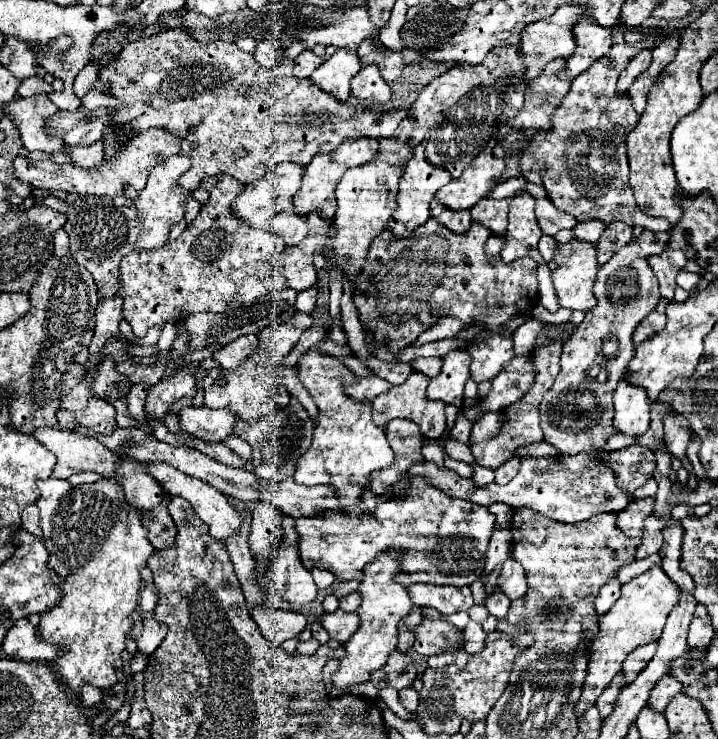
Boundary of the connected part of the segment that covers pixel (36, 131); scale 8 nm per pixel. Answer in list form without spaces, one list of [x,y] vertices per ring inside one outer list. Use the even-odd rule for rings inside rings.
[[[37,94],[29,98],[15,96],[13,100],[5,102],[3,110],[9,110],[7,114],[19,128],[23,146],[29,152],[39,150],[39,152],[53,154],[63,148],[61,138],[53,138],[45,130],[45,120],[57,112],[57,106],[49,100],[47,94]]]

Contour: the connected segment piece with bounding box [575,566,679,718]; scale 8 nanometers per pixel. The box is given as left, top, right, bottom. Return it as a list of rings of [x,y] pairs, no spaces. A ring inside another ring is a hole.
[[[651,566],[645,574],[621,586],[621,598],[613,604],[613,608],[607,614],[599,616],[599,632],[587,646],[589,664],[587,676],[583,680],[583,692],[575,706],[577,718],[581,718],[591,706],[595,706],[595,700],[609,686],[613,676],[621,670],[621,662],[633,652],[633,648],[659,640],[665,620],[673,606],[677,604],[677,596],[679,596],[677,584],[673,584],[669,576],[657,566]]]

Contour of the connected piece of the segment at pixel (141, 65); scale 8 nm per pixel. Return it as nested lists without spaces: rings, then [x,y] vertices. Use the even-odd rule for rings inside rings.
[[[171,28],[123,48],[121,54],[99,72],[97,88],[105,86],[107,94],[121,102],[119,108],[109,110],[109,128],[135,132],[165,128],[181,140],[181,152],[191,158],[191,168],[177,184],[189,192],[197,190],[203,178],[219,172],[241,180],[241,184],[251,184],[263,178],[265,172],[275,170],[281,162],[307,166],[315,154],[333,152],[347,138],[389,138],[399,122],[407,118],[407,110],[377,114],[347,102],[337,102],[323,90],[317,90],[317,86],[309,86],[307,80],[295,78],[291,70],[293,62],[287,58],[283,58],[277,68],[261,68],[253,54],[245,54],[235,42],[217,40],[201,44],[189,38],[181,28]],[[239,148],[245,148],[249,156],[235,160],[233,152]]]

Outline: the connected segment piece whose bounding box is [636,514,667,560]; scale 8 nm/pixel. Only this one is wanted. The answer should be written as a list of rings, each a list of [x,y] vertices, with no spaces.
[[[655,514],[645,518],[645,534],[643,534],[641,544],[638,547],[636,560],[644,559],[659,552],[664,541],[662,528],[666,525],[666,522],[657,518]]]

